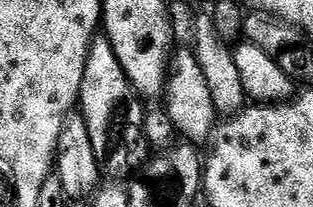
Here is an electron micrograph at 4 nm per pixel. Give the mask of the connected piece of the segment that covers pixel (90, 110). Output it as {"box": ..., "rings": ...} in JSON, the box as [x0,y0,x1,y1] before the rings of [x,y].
{"box":[77,34,144,160],"rings":[[[102,34],[92,37],[91,46],[87,51],[77,106],[85,118],[95,156],[100,160],[123,156],[142,141],[144,105],[128,82],[127,75],[121,70],[112,44]]]}

